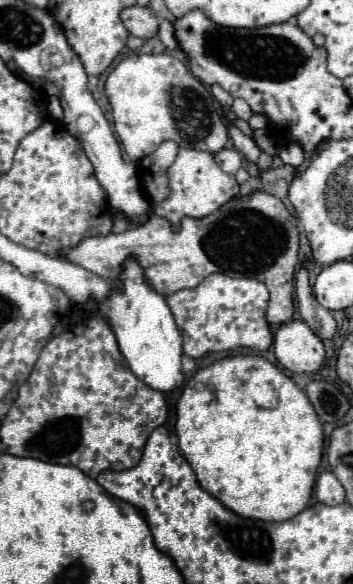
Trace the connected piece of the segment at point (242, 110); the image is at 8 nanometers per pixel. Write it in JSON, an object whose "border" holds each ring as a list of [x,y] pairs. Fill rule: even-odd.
{"border":[[[234,98],[232,110],[234,110],[234,114],[238,114],[238,118],[242,118],[242,120],[250,120],[252,114],[254,114],[254,112],[250,110],[250,106],[248,106],[242,98]]]}

